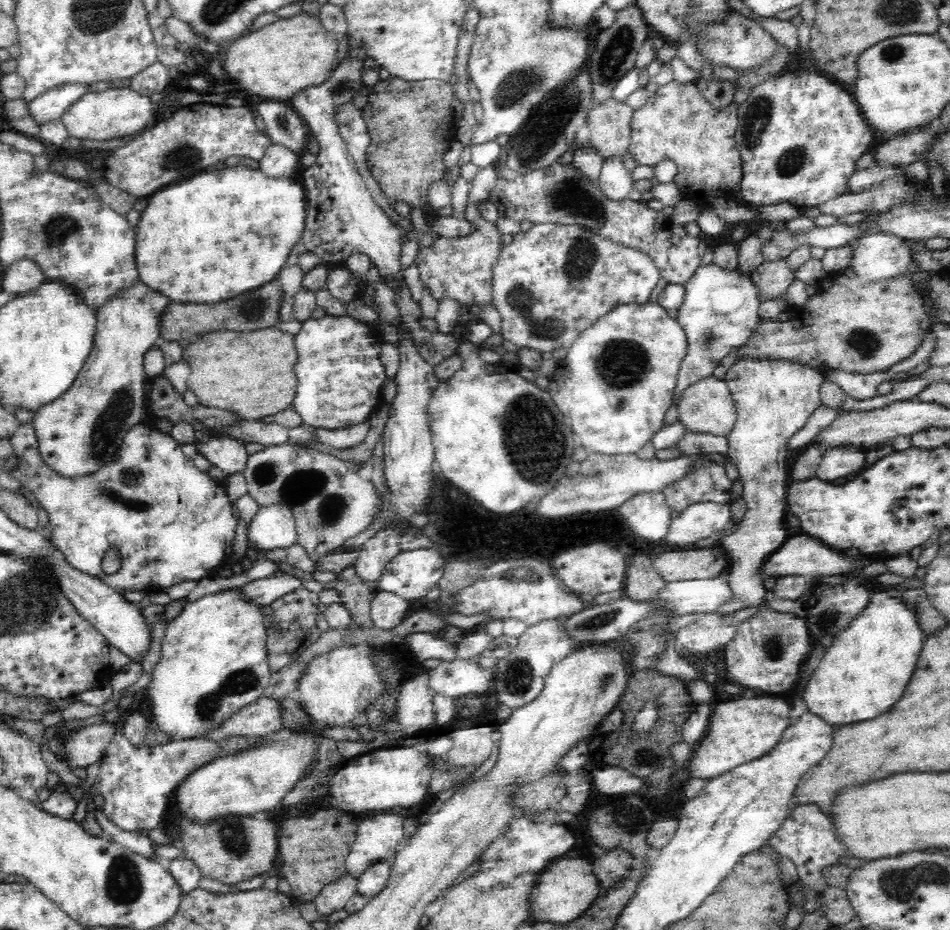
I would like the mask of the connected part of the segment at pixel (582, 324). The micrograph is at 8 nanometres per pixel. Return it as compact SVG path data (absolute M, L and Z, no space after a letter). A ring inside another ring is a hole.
M544 223L533 224L526 232L520 231L513 236L512 241L508 245L504 245L501 249L500 257L497 257L493 264L493 280L491 296L492 305L501 315L501 334L504 339L510 340L519 347L538 350L542 352L551 352L556 348L569 348L569 345L576 340L580 333L584 332L590 326L594 325L602 316L611 312L618 304L632 304L633 302L644 303L648 302L652 291L656 288L660 280L660 270L648 252L643 252L642 249L632 248L630 245L621 245L605 239L596 232L589 231L588 228L577 225L565 225L560 223Z

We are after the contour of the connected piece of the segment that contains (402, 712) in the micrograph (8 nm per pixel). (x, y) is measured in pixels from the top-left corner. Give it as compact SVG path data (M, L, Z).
M424 672L402 682L398 702L394 706L394 720L411 731L428 730L433 726L434 703L427 684L428 675Z

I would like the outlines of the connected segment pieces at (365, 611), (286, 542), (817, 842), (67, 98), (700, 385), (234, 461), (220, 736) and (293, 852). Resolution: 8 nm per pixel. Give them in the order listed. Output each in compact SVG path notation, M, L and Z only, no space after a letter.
M351 565L337 574L334 588L339 592L341 603L350 611L352 622L360 628L372 628L374 624L370 609L376 585L372 586L358 578L356 567Z
M285 504L260 505L248 530L248 546L257 550L288 548L297 543L295 516Z
M816 805L793 806L792 813L784 819L782 826L775 832L775 839L770 844L779 856L793 860L794 867L798 869L799 880L807 882L816 891L828 885L823 874L824 870L840 864L840 858L850 856L844 843L838 839L832 820Z
M68 82L68 84L48 88L46 92L28 103L30 116L39 125L50 120L59 120L72 104L88 92L88 87L88 84Z
M714 375L701 377L692 386L686 388L677 404L677 411L677 422L684 424L687 432L706 433L719 437L727 437L737 420L736 405L727 382Z
M213 435L205 443L195 443L198 454L202 454L211 465L218 466L226 474L243 472L246 468L248 453L246 443L230 436Z
M262 696L247 707L240 708L230 719L218 728L206 732L204 737L224 742L230 736L262 736L282 732L282 707L279 705L280 697Z
M322 808L310 816L290 817L283 822L279 830L279 854L276 874L285 878L291 886L290 894L302 903L313 901L324 886L340 876L347 874L345 857L348 855L355 836L356 818L334 808Z

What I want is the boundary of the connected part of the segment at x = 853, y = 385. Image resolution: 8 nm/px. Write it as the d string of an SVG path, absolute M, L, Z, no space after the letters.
M830 371L823 373L823 377L828 382L836 384L836 387L840 387L848 397L856 401L864 401L874 399L878 395L877 387L887 380L888 376L884 371L868 374Z

